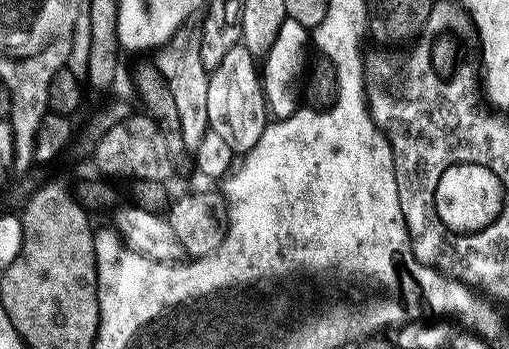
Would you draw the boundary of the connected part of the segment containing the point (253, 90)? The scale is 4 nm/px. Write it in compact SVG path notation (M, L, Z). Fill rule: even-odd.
M243 45L233 47L223 57L221 64L208 76L207 117L209 129L219 133L227 140L227 145L235 153L244 153L252 149L255 141L263 133L267 122L267 102L265 88L255 57Z

